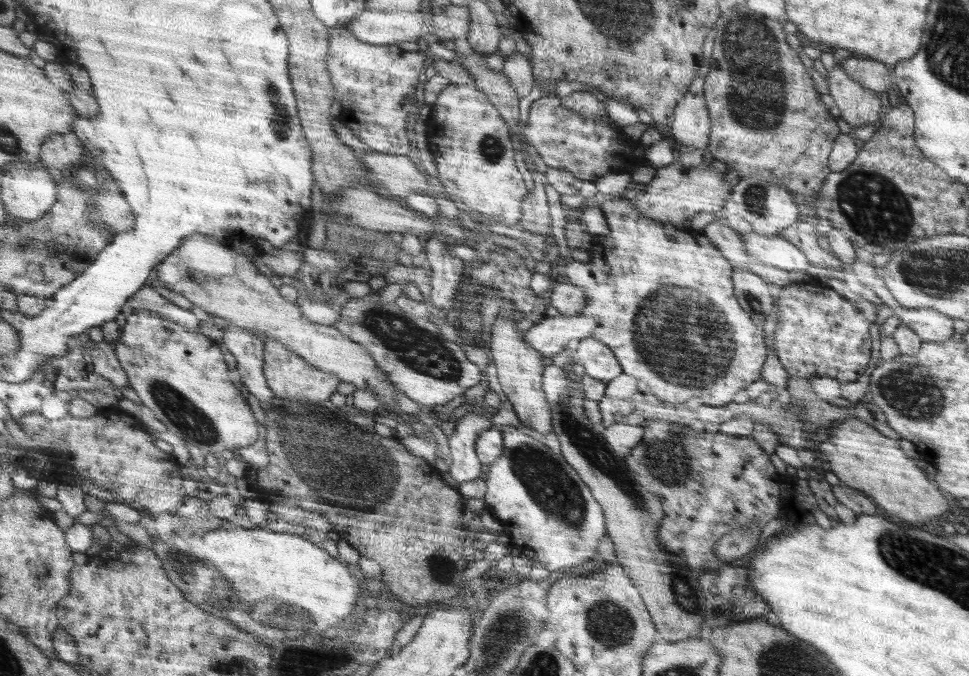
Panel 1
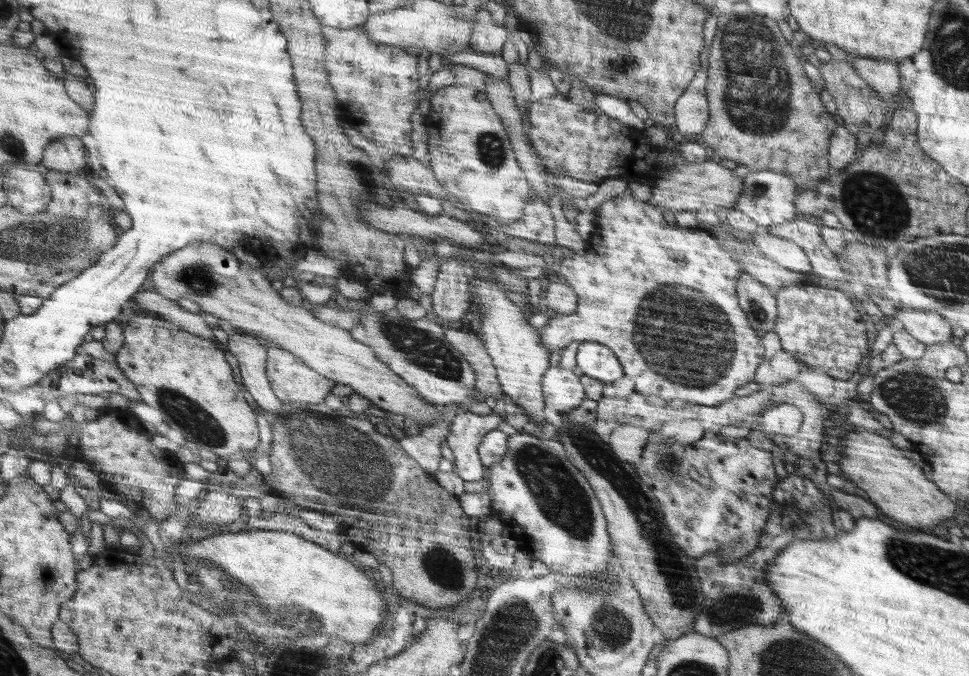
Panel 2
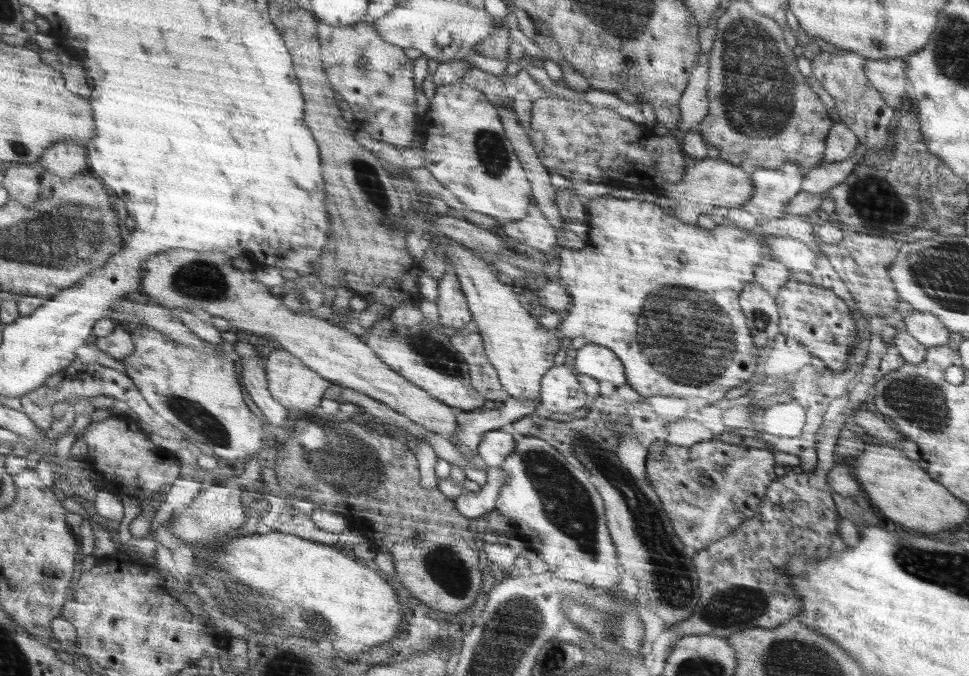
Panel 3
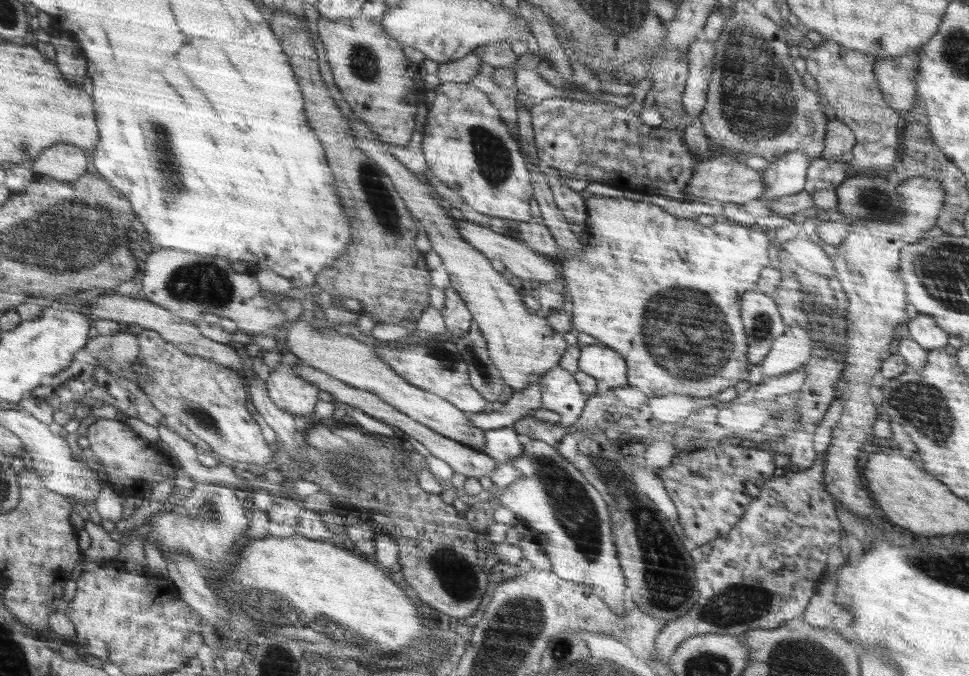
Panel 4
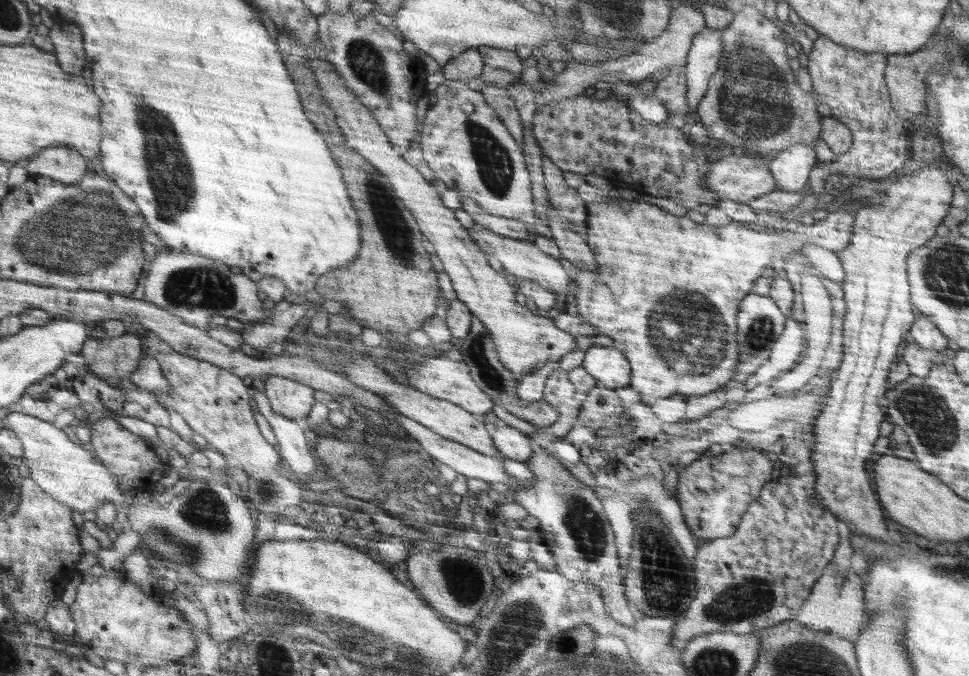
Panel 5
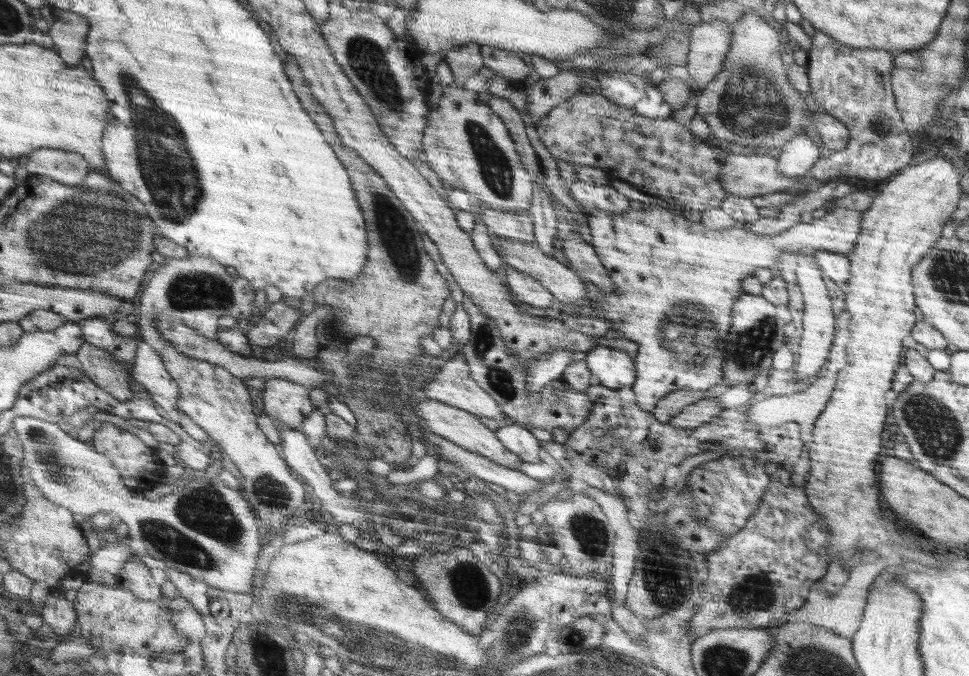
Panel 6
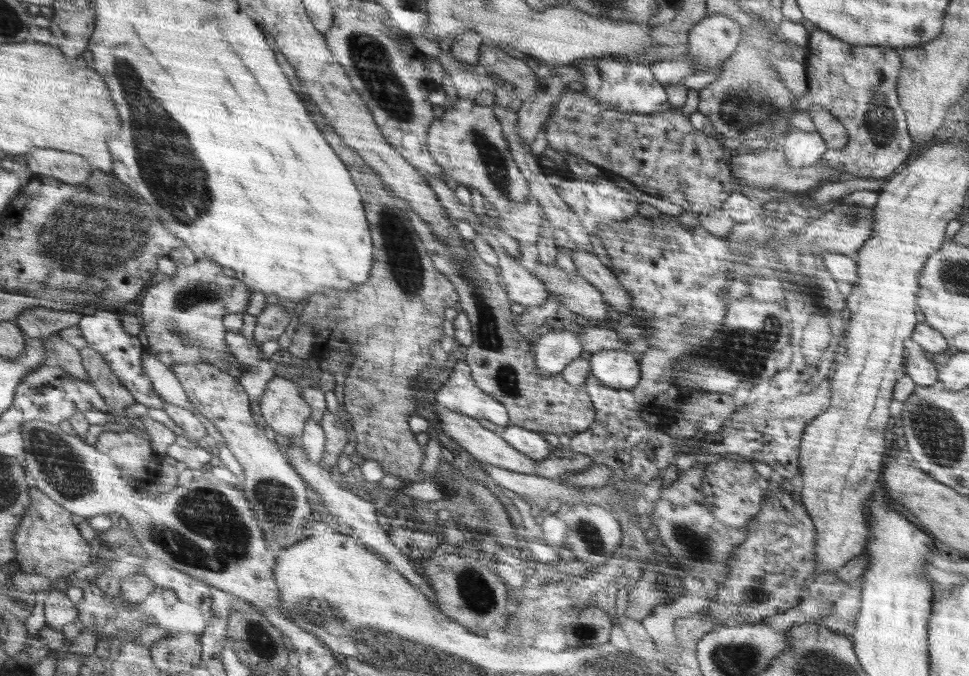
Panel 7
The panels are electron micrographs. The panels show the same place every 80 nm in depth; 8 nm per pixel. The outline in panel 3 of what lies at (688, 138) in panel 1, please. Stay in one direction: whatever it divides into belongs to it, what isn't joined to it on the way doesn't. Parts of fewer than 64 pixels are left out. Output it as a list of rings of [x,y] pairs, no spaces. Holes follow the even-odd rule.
[[[703,54],[692,70],[688,88],[682,93],[680,100],[681,120],[679,127],[699,129],[701,122],[709,111],[707,86],[709,83],[709,55]]]

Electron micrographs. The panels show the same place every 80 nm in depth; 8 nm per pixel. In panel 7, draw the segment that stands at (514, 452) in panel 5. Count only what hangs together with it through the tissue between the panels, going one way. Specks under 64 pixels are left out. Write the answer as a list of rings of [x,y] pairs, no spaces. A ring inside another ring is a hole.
[[[508,424],[498,432],[503,439],[512,443],[522,454],[528,454],[539,462],[548,454],[550,455],[550,448],[553,447],[544,439],[542,433],[521,426]]]

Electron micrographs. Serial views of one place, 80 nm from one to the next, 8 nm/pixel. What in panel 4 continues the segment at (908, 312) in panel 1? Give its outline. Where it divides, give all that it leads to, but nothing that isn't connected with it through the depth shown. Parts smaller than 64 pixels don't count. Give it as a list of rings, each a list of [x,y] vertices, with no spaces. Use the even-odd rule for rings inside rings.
[[[918,313],[907,322],[908,334],[926,349],[945,348],[948,334],[929,314]]]

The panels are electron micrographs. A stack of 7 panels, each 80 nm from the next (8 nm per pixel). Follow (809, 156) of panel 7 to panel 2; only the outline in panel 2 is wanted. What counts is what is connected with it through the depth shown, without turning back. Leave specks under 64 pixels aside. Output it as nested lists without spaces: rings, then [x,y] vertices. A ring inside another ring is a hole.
[[[762,170],[760,172],[751,171],[743,178],[744,189],[741,196],[732,208],[743,212],[746,216],[762,226],[762,228],[770,228],[772,224],[784,224],[794,221],[798,215],[795,201],[800,192],[795,180],[790,174],[782,174],[781,171]]]

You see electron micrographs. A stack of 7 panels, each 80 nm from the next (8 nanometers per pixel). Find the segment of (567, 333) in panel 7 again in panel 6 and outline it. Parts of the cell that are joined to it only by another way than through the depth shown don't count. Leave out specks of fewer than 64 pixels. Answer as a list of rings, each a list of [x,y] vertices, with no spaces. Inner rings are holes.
[[[574,350],[545,352],[528,367],[525,389],[528,392],[540,392],[550,382],[561,378],[564,370],[571,364]]]

